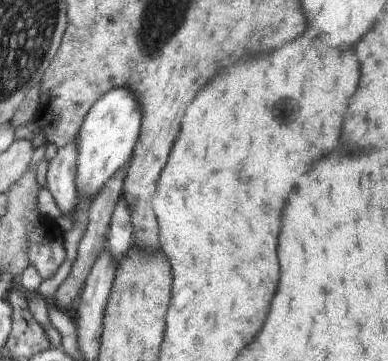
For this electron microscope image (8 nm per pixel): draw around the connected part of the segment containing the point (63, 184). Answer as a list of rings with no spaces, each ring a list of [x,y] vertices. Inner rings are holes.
[[[78,137],[61,149],[48,163],[47,189],[51,192],[62,215],[74,214],[75,219],[79,195],[75,185],[76,141]]]

